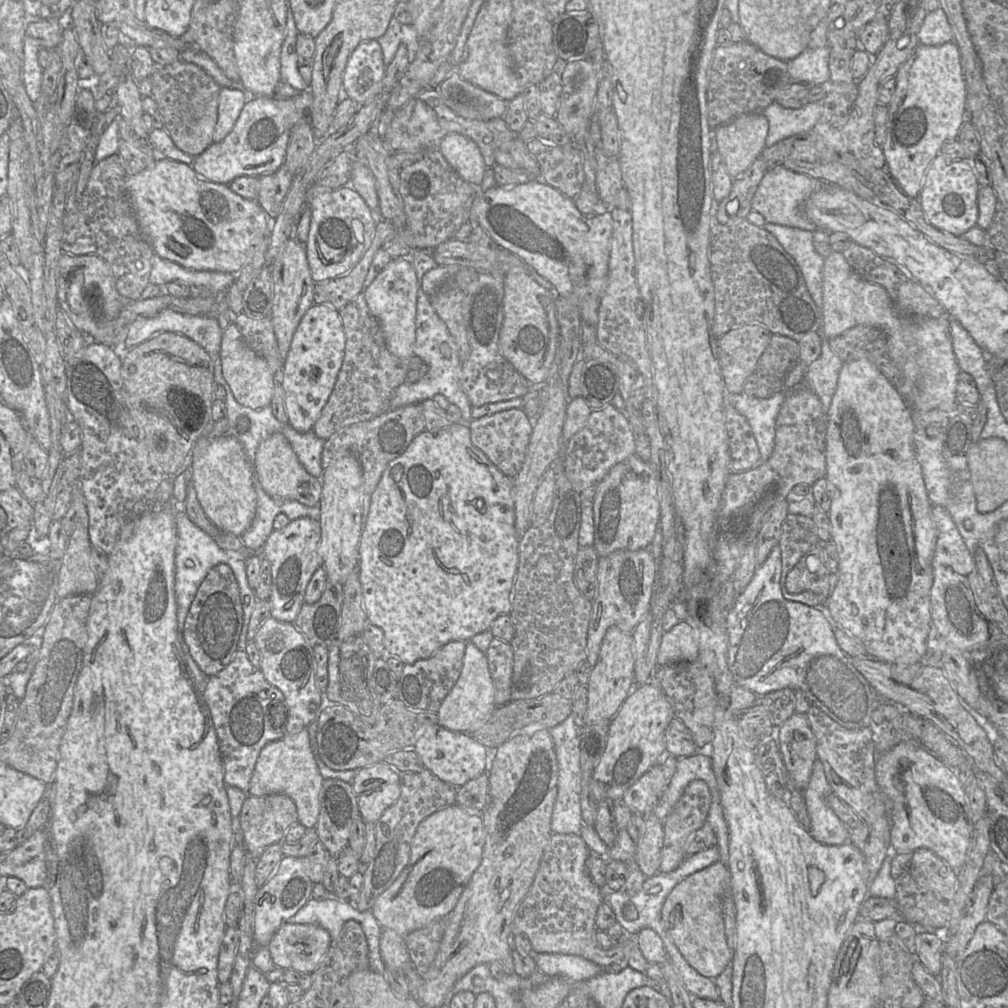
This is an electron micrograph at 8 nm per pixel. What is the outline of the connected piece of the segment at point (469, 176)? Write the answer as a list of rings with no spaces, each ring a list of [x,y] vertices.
[[[451,133],[440,141],[437,149],[463,180],[476,187],[481,185],[487,167],[474,141]]]

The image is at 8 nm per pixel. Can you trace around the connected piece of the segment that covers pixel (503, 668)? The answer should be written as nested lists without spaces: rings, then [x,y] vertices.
[[[494,637],[485,654],[495,687],[495,703],[502,706],[512,701],[513,649],[509,642]]]

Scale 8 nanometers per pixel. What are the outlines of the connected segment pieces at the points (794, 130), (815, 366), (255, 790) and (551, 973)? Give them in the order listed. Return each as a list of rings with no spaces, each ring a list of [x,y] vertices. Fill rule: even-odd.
[[[773,102],[761,112],[768,120],[769,127],[766,147],[798,134],[809,133],[821,120],[821,102],[811,102],[798,109],[784,108]]]
[[[821,335],[820,356],[805,368],[802,387],[808,387],[828,409],[835,392],[839,372],[844,362],[830,348],[828,339]]]
[[[305,728],[296,734],[285,734],[281,739],[271,741],[261,749],[247,794],[253,796],[287,795],[296,805],[298,822],[306,828],[314,828],[318,821],[323,780],[318,770],[308,730]]]
[[[535,953],[537,969],[549,977],[562,976],[573,983],[584,982],[602,973],[596,963],[577,955]]]

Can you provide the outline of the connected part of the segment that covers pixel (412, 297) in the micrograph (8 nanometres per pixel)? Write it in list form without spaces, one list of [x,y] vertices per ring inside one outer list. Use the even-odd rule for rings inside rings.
[[[407,258],[391,259],[373,282],[364,289],[367,305],[381,325],[389,351],[402,360],[414,354],[418,286],[417,275]]]

